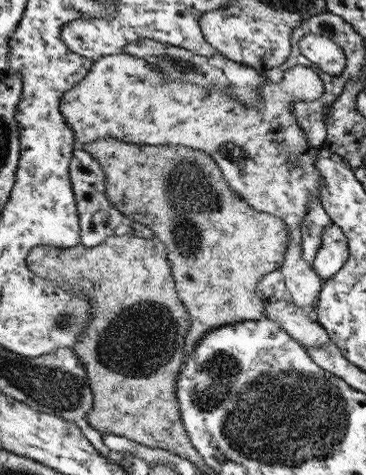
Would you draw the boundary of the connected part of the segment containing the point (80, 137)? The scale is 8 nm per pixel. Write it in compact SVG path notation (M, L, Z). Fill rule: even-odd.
M122 52L94 61L94 66L88 71L87 76L84 76L83 81L63 96L62 113L67 125L75 132L76 149L96 139L112 137L137 145L144 143L152 146L185 146L210 155L227 177L233 191L240 192L240 196L243 196L243 199L258 212L273 214L288 225L289 245L279 272L284 275L284 282L293 302L302 308L310 308L318 299L324 280L316 274L311 264L302 259L300 224L306 214L309 198L314 195L319 198L321 195L319 192L325 185L315 167L315 160L322 147L314 148L305 139L303 128L292 114L291 106L297 100L319 103L326 89L319 74L307 66L293 66L285 70L280 83L270 83L266 76L263 79L264 85L258 89L261 102L257 106L247 106L235 100L230 87L208 89L190 83L174 83L168 81L157 66L149 64L143 57Z

